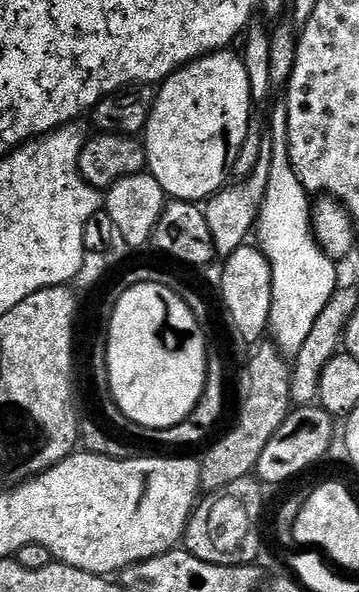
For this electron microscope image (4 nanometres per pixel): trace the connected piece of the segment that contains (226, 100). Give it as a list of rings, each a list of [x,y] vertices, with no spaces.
[[[222,49],[216,51],[215,54],[205,54],[203,58],[194,59],[193,62],[189,62],[188,65],[182,69],[176,70],[169,78],[159,83],[156,92],[156,103],[150,114],[150,120],[144,129],[142,141],[144,143],[144,150],[148,154],[147,173],[152,174],[154,180],[158,180],[158,184],[162,184],[165,195],[167,195],[169,199],[200,204],[212,198],[213,195],[224,189],[226,183],[229,181],[229,179],[227,179],[228,174],[230,178],[230,171],[235,167],[236,161],[238,160],[240,149],[246,140],[248,125],[252,117],[254,117],[254,110],[252,110],[254,109],[254,103],[251,96],[250,78],[247,75],[241,55],[236,52],[235,54],[228,53],[232,52],[229,52],[227,49]]]

